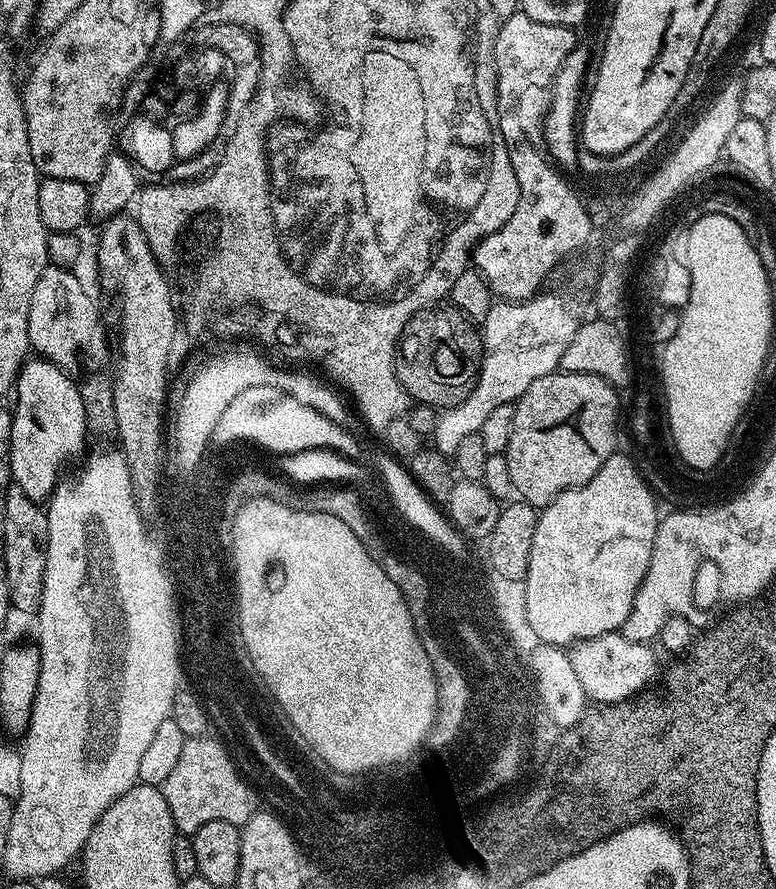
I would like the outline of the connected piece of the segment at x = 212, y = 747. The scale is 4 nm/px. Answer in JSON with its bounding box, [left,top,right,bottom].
[162,740,253,834]

